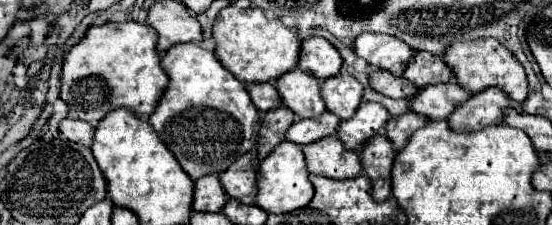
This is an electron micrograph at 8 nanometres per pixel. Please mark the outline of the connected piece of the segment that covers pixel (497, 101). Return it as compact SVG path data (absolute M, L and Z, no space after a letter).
M486 88L478 94L472 94L468 102L460 104L448 118L448 126L454 132L472 132L482 130L490 124L500 124L504 118L504 110L510 108L510 98L496 88Z

